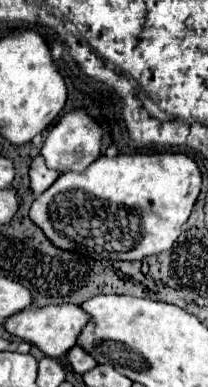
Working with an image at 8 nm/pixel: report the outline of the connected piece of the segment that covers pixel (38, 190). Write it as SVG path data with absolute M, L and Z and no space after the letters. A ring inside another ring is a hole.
M36 156L34 160L32 160L32 166L30 166L30 188L32 188L32 192L38 196L38 194L42 194L44 190L48 190L54 182L56 182L56 178L58 178L60 174L56 172L56 170L50 170L46 164L44 164L44 156Z

